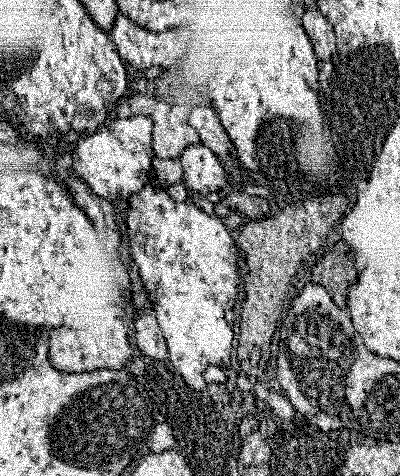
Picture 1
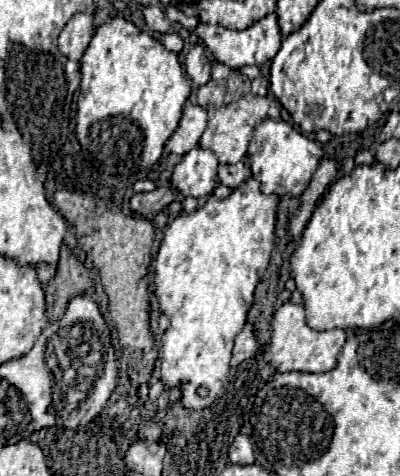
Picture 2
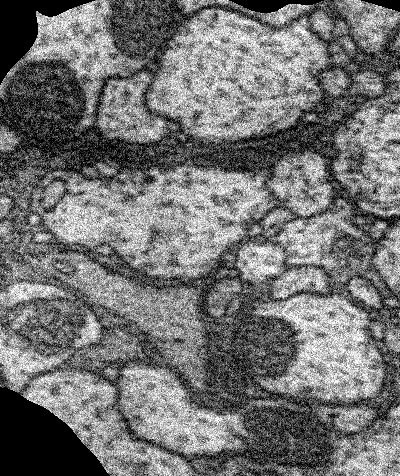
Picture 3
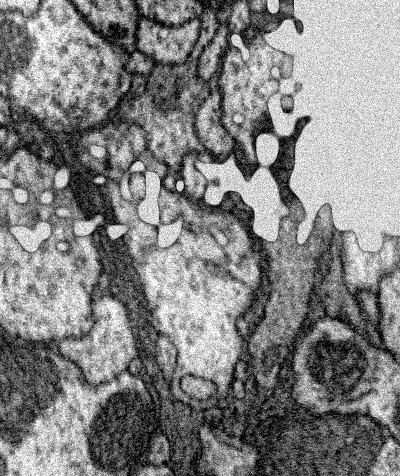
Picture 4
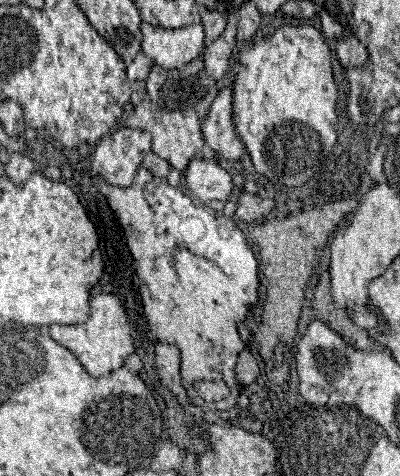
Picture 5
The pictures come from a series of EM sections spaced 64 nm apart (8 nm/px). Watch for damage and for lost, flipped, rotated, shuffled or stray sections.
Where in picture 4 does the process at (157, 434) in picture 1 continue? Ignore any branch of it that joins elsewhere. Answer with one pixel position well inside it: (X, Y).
(160, 452)

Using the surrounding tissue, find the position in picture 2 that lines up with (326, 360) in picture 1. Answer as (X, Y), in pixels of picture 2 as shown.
(71, 364)

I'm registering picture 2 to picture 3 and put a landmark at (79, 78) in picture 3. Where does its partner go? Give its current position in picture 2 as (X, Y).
(318, 400)

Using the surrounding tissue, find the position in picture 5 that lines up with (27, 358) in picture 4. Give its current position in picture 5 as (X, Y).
(14, 337)

